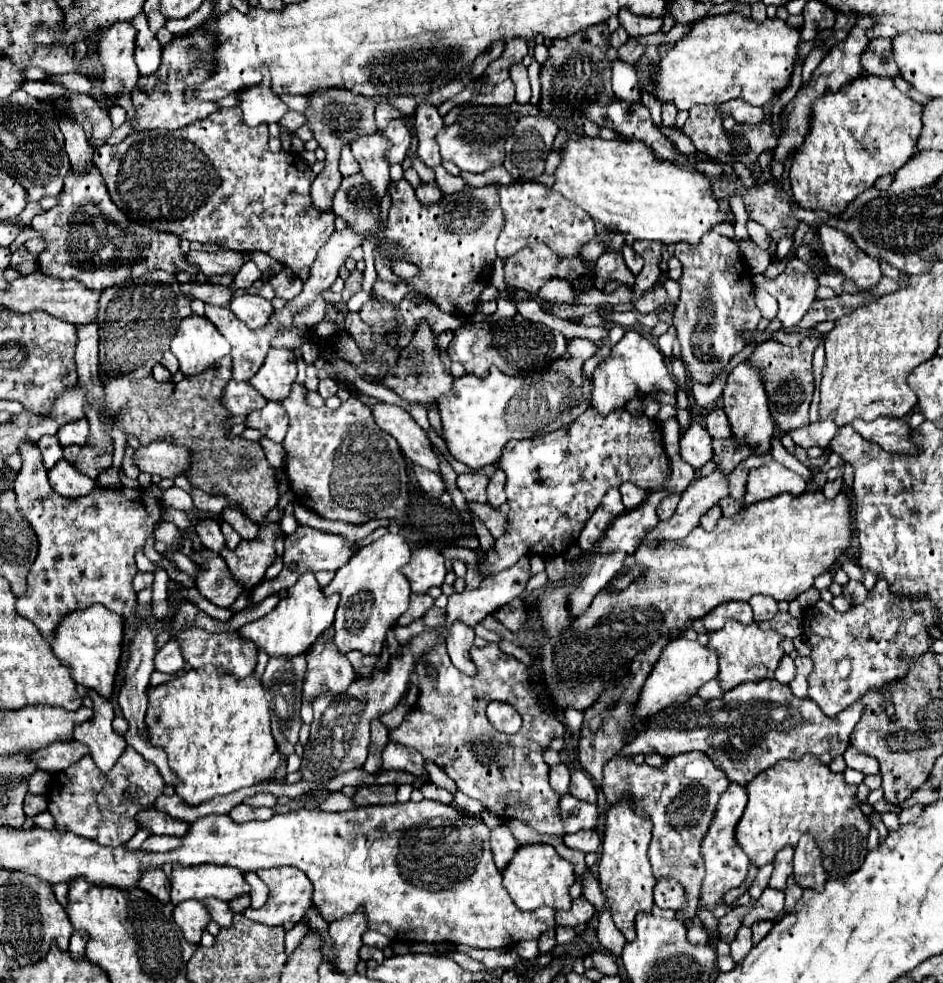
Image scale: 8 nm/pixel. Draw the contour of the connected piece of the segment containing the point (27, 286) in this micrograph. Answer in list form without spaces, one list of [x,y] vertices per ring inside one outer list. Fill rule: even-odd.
[[[37,270],[33,274],[25,274],[13,280],[11,290],[5,292],[3,306],[9,308],[11,312],[21,312],[21,314],[33,310],[45,310],[57,318],[65,318],[71,324],[83,324],[83,322],[93,322],[93,318],[97,318],[97,302],[99,302],[99,292],[85,288],[81,282],[55,280]]]

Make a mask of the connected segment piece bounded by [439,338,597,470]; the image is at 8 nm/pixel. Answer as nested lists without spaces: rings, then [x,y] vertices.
[[[571,338],[567,340],[565,354],[539,372],[509,376],[499,368],[491,368],[485,380],[471,374],[457,378],[451,392],[439,400],[443,438],[451,456],[469,468],[479,470],[499,462],[505,444],[513,438],[531,438],[569,426],[591,406],[593,380],[585,376],[583,362],[595,356],[595,352],[597,346],[593,340]]]

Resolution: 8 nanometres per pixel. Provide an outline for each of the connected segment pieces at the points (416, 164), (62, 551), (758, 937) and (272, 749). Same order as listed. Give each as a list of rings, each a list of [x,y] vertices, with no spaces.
[[[413,154],[413,168],[417,170],[417,174],[423,182],[435,182],[435,172],[431,168],[427,168],[415,154]]]
[[[33,444],[21,446],[23,466],[13,482],[13,490],[17,494],[17,506],[21,506],[21,514],[31,522],[33,530],[39,538],[39,554],[29,570],[27,590],[21,598],[17,598],[17,612],[31,620],[41,634],[51,634],[57,622],[79,608],[87,608],[91,604],[103,604],[115,614],[131,616],[137,606],[137,594],[131,588],[133,576],[137,574],[135,552],[145,548],[147,540],[155,536],[155,526],[163,520],[163,504],[161,500],[147,488],[95,488],[89,496],[67,500],[55,494],[47,480],[47,470],[41,460],[41,452]]]
[[[757,922],[751,928],[753,928],[753,944],[759,944],[767,936],[767,932],[773,928],[773,922]]]
[[[205,666],[149,688],[147,696],[149,742],[167,752],[175,774],[175,794],[185,804],[199,806],[215,796],[227,796],[275,776],[279,754],[271,734],[265,692],[255,674],[237,680]]]

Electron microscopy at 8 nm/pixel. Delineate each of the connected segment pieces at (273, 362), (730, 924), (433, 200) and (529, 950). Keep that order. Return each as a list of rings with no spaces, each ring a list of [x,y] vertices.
[[[271,348],[259,372],[249,380],[257,392],[267,400],[283,400],[289,396],[291,384],[297,376],[297,364],[293,350]]]
[[[751,898],[749,904],[733,908],[729,914],[725,914],[725,916],[719,920],[719,934],[721,934],[721,940],[723,940],[723,942],[729,942],[729,944],[731,944],[731,942],[735,940],[735,934],[737,934],[741,922],[743,922],[743,916],[745,916],[745,912],[749,912],[749,910],[753,908],[753,902],[757,902],[757,900]]]
[[[421,184],[417,190],[417,200],[423,204],[423,206],[435,206],[439,200],[441,200],[441,192],[437,188],[437,184]]]
[[[537,940],[521,941],[517,947],[519,948],[515,948],[515,950],[523,961],[532,961],[539,956]]]

